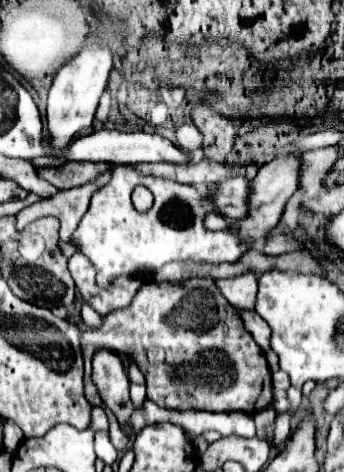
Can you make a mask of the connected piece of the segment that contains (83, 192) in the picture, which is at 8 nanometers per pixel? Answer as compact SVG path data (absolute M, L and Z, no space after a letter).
M110 172L102 174L96 182L90 182L90 184L78 186L78 188L70 188L70 190L62 190L62 192L58 192L58 196L54 196L50 200L40 200L40 202L24 208L20 214L16 214L18 226L20 228L28 226L32 220L36 220L36 212L46 212L60 220L60 240L78 248L74 244L72 234L90 204L90 196L98 190L98 186L106 184L108 180L110 180Z

